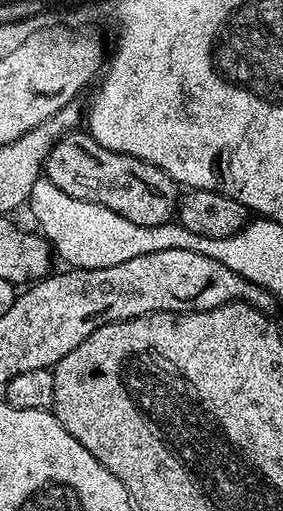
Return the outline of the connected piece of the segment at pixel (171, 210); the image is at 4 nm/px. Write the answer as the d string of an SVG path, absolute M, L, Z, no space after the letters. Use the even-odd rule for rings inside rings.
M73 131L64 134L56 146L48 152L42 170L58 191L86 203L98 203L110 207L122 219L138 223L138 227L158 227L169 224L176 216L176 207L182 196L181 186L166 171L149 161L115 153L92 138L87 131Z

